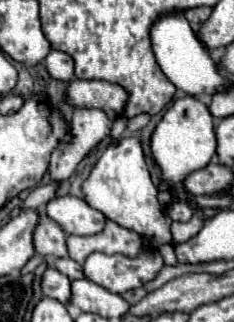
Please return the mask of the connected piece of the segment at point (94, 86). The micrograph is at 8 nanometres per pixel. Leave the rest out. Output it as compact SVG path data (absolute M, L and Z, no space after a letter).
M74 79L68 85L68 101L74 107L98 107L110 119L124 113L128 93L124 87L110 81L80 81Z

